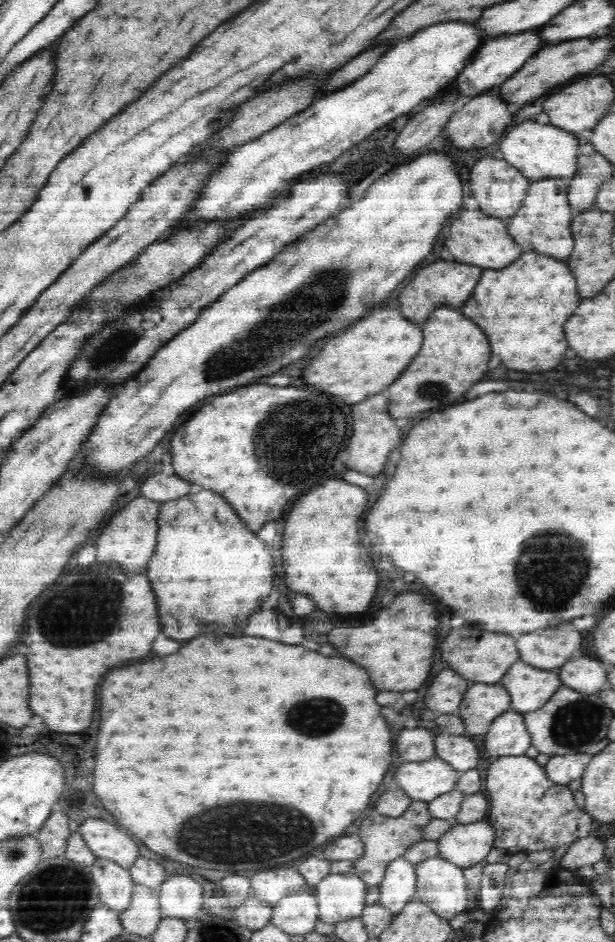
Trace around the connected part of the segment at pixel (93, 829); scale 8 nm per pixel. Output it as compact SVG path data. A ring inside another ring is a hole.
M88 818L78 829L90 851L97 857L116 862L130 869L140 857L138 844L118 826L112 826L100 818Z

